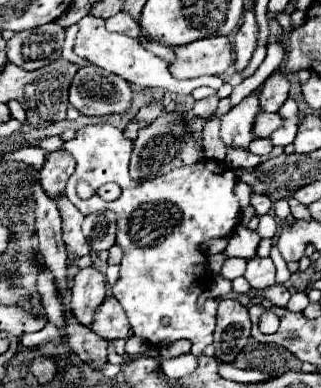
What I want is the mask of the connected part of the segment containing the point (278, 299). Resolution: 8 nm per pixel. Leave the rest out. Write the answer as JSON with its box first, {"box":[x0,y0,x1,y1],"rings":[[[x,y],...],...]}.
{"box":[248,285,290,306],"rings":[[[274,285],[266,289],[266,292],[260,292],[260,290],[250,290],[248,294],[252,296],[265,296],[276,306],[286,306],[288,300],[290,300],[290,292],[288,288],[282,285]]]}

